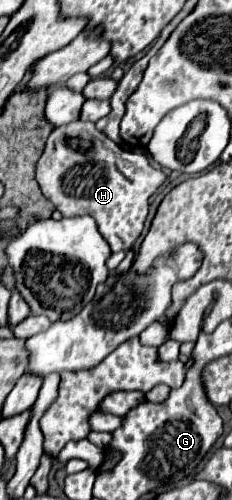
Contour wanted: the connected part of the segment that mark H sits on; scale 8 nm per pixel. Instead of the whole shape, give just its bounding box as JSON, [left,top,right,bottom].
[37,123,165,251]

